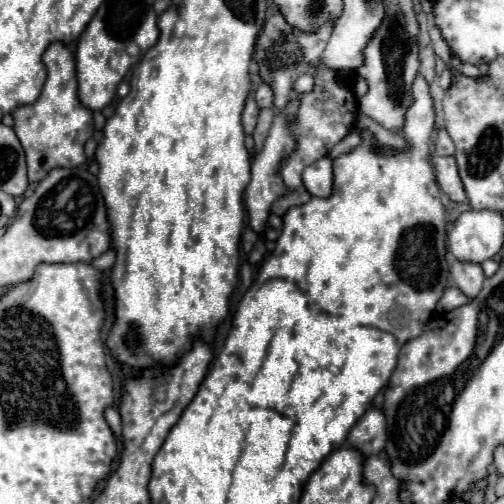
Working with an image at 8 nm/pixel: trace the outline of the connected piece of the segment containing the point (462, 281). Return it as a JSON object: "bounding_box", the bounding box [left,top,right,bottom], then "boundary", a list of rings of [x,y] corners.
{"bounding_box":[450,260,484,298],"boundary":[[[456,260],[450,268],[450,274],[452,274],[452,280],[454,284],[468,296],[468,298],[476,298],[480,288],[482,288],[482,282],[484,282],[484,274],[482,274],[482,268],[480,264],[468,264],[468,262],[462,262],[462,260]]]}

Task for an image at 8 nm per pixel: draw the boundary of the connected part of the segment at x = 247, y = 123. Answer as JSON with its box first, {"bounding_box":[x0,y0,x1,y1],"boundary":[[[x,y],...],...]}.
{"bounding_box":[242,96,260,134],"boundary":[[[250,96],[250,98],[246,100],[246,108],[244,108],[244,112],[242,112],[242,124],[244,124],[244,132],[246,132],[246,134],[252,134],[254,128],[256,128],[258,110],[260,110],[260,108],[258,108],[254,96]]]}

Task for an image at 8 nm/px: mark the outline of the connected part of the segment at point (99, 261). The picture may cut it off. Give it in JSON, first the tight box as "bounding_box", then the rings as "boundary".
{"bounding_box":[92,248,116,270],"boundary":[[[110,248],[110,250],[104,252],[102,256],[98,256],[98,258],[92,262],[92,266],[100,268],[100,270],[110,270],[110,268],[114,266],[114,262],[116,262],[116,250]]]}

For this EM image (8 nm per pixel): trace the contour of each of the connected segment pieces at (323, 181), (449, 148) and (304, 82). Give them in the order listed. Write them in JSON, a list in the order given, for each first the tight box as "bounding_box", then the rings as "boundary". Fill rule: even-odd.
[{"bounding_box":[302,158,334,198],"boundary":[[[320,158],[316,164],[310,164],[302,172],[302,182],[312,196],[320,196],[320,198],[330,196],[332,180],[334,180],[334,176],[332,176],[332,160],[330,158]]]},{"bounding_box":[436,128,454,156],"boundary":[[[442,128],[438,130],[438,140],[436,140],[436,154],[438,156],[452,156],[454,154],[454,144],[448,136],[448,132]]]},{"bounding_box":[294,74,314,94],"boundary":[[[302,74],[294,80],[294,92],[296,94],[304,94],[304,92],[312,92],[314,88],[314,76],[312,74]]]}]

